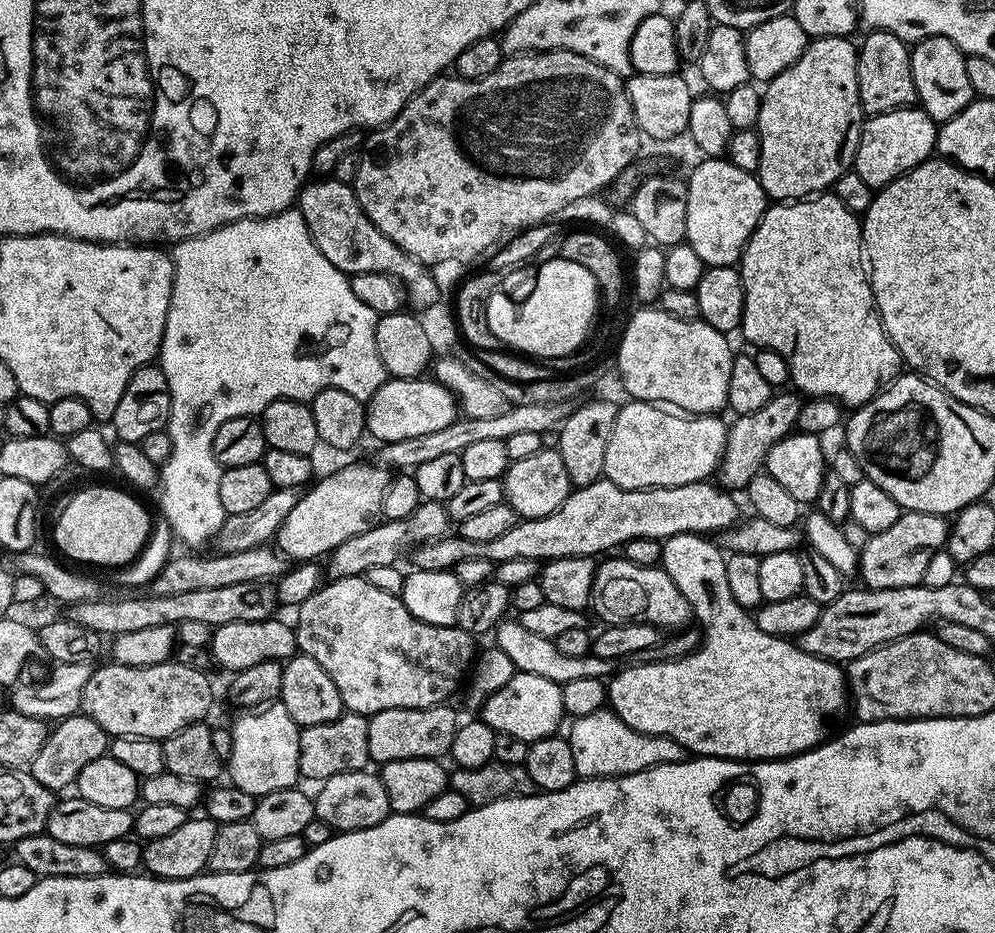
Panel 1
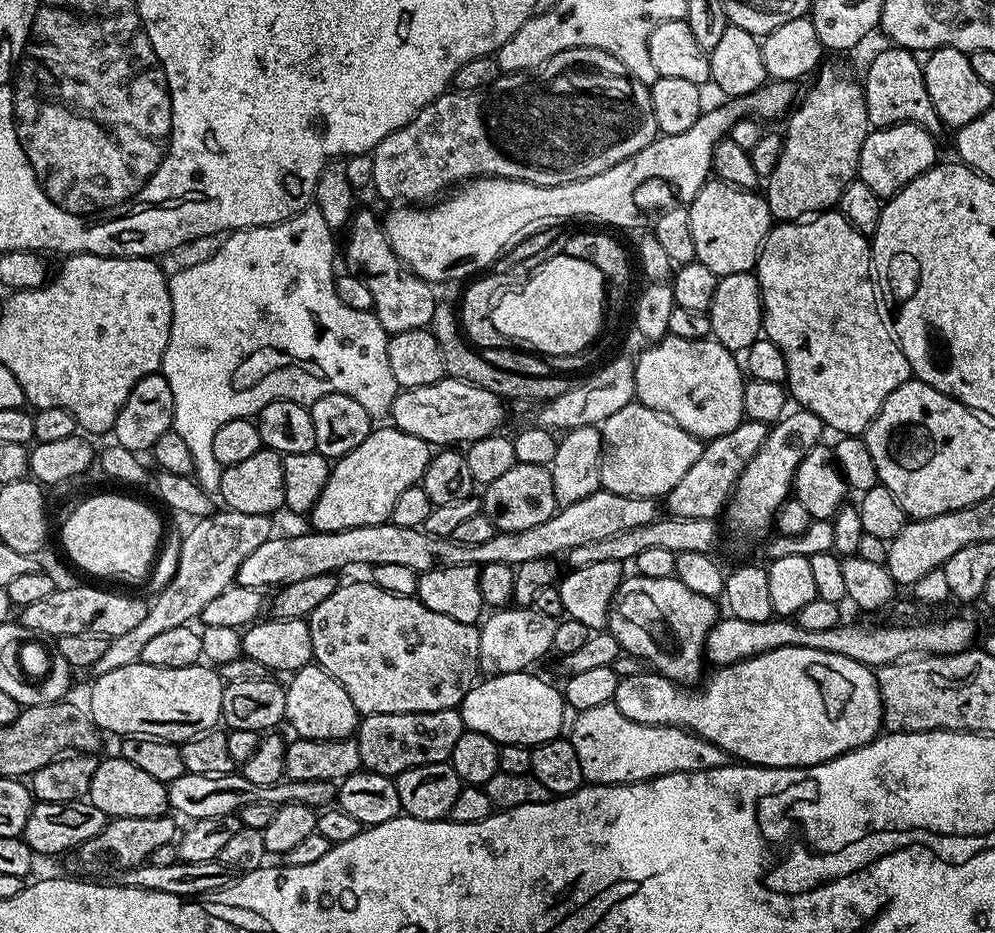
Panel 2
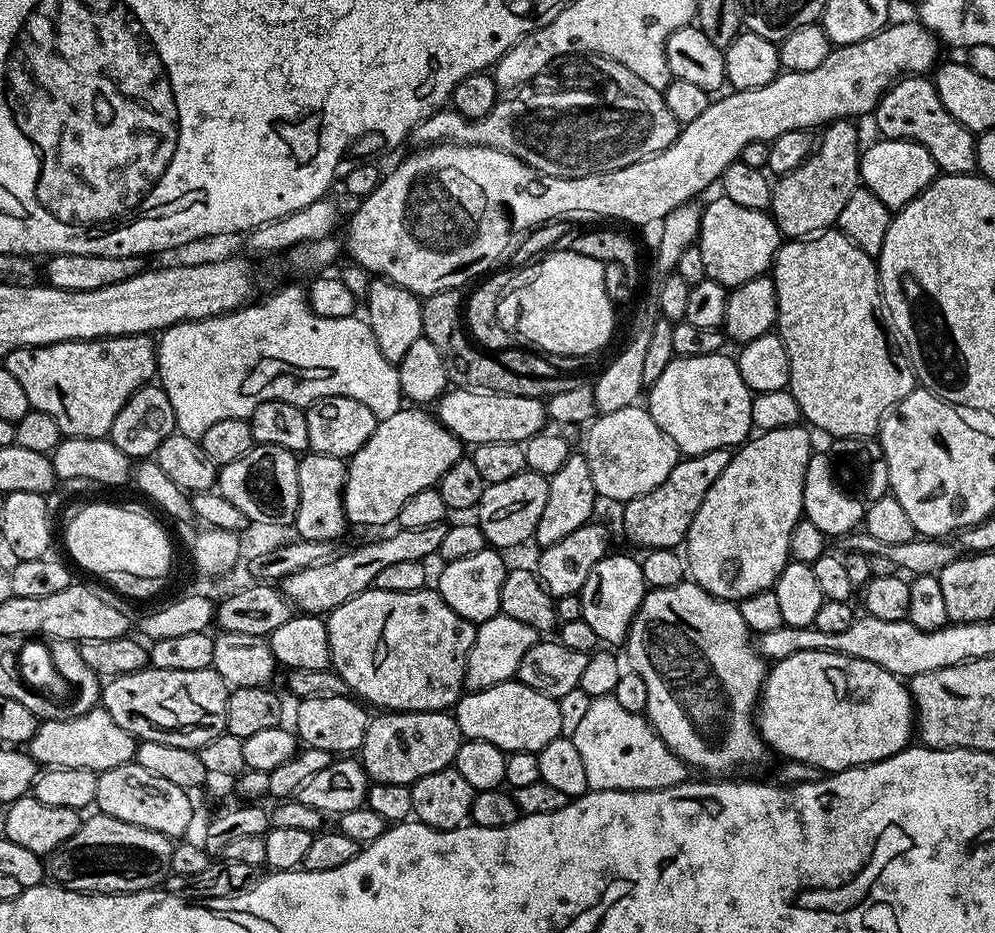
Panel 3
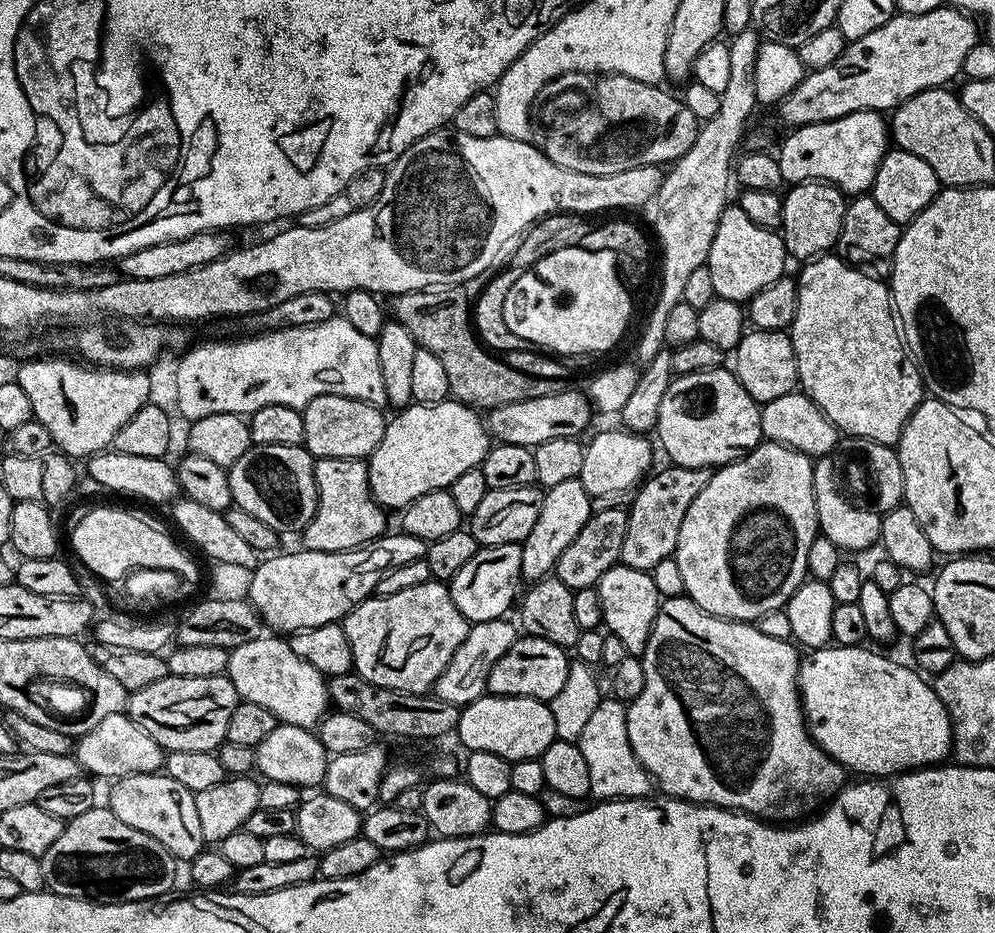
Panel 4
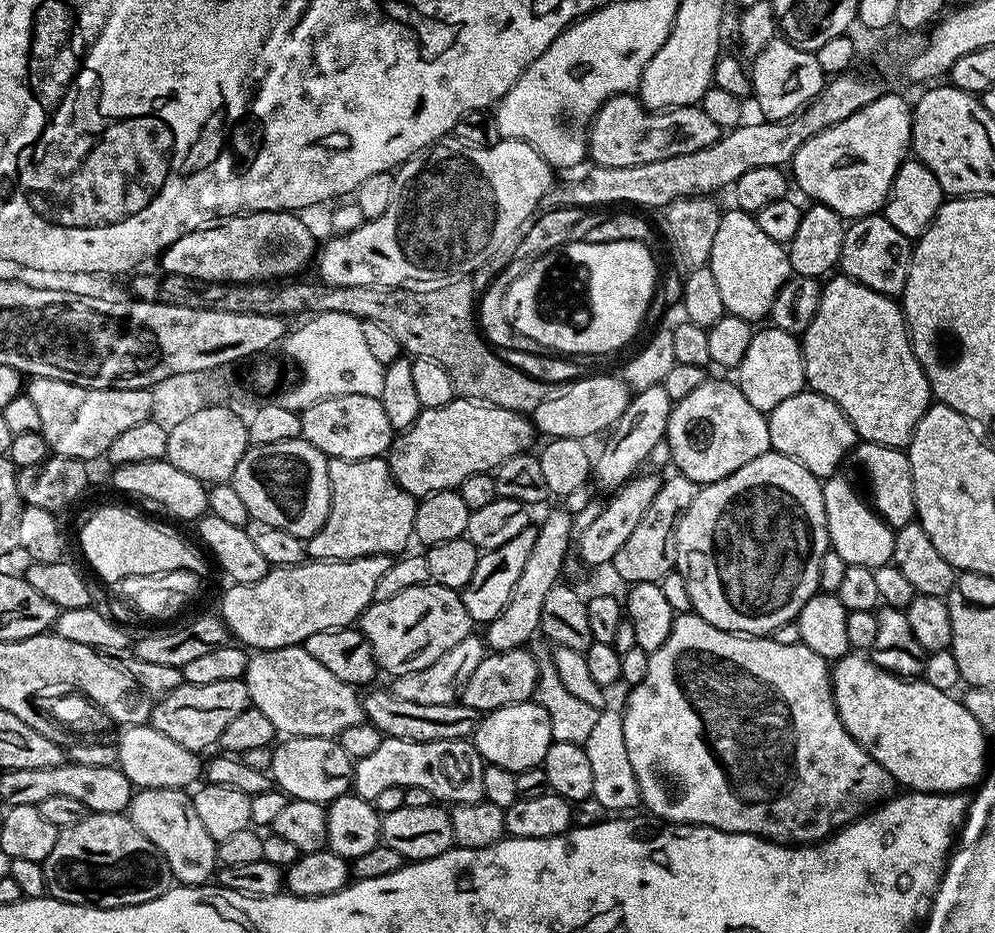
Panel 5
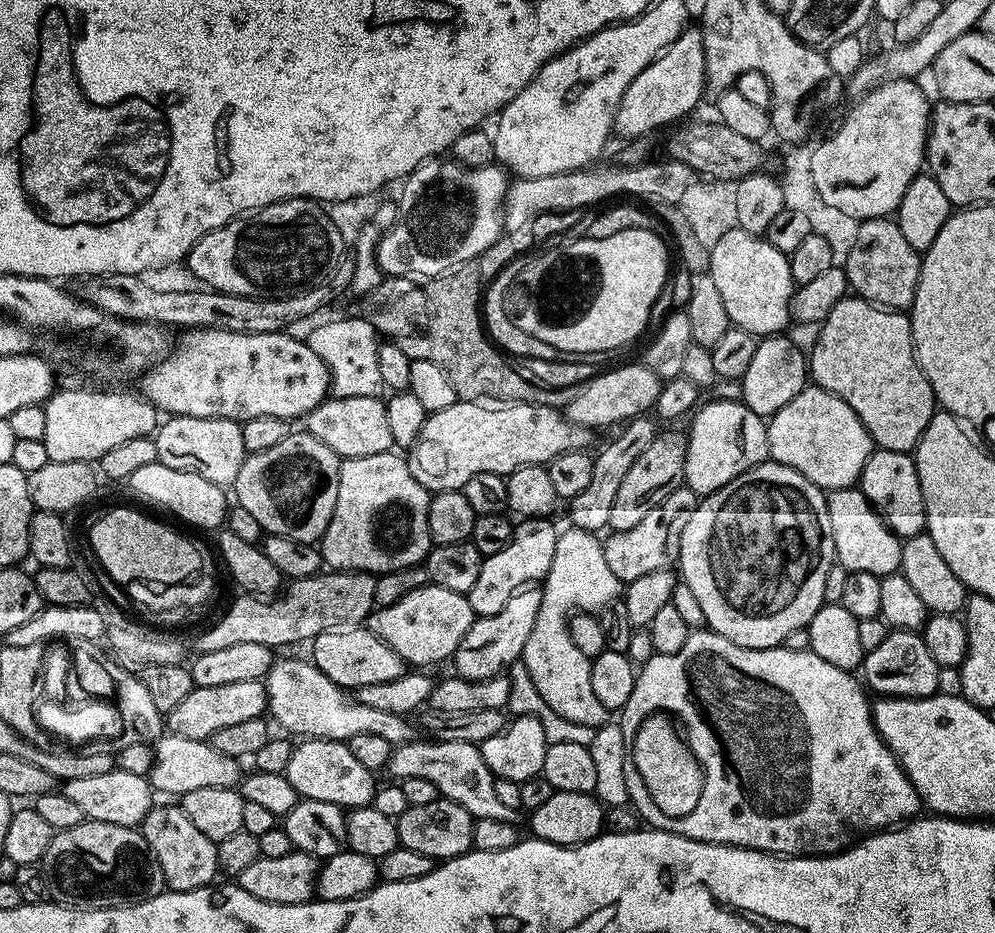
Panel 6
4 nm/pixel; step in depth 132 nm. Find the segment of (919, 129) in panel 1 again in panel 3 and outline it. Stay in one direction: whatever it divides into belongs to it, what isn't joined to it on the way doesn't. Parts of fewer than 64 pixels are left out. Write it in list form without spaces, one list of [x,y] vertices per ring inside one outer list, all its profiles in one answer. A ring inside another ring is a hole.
[[[877,139],[877,144],[872,144],[863,149],[860,154],[860,183],[879,198],[889,210],[899,210],[914,198],[921,196],[929,188],[938,175],[938,169],[934,158],[930,158],[930,150],[913,140],[885,140]]]

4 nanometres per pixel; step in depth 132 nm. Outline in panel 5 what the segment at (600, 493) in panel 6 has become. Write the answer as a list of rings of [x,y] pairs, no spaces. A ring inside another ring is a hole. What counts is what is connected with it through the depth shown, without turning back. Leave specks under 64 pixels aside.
[[[655,384],[646,390],[635,393],[629,399],[622,418],[618,418],[614,431],[607,437],[608,445],[601,450],[594,460],[594,484],[605,494],[618,491],[627,484],[648,460],[648,455],[656,447],[665,443],[668,434],[668,419],[672,413],[673,401],[667,396],[663,384]]]

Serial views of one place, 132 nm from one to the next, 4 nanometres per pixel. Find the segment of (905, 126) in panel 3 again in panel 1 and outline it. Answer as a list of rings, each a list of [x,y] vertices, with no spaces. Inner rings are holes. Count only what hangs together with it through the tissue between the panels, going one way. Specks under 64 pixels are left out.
[[[869,31],[864,41],[859,41],[858,55],[858,94],[860,104],[868,116],[886,114],[890,110],[906,108],[917,103],[914,90],[914,74],[910,74],[909,45],[889,32]]]

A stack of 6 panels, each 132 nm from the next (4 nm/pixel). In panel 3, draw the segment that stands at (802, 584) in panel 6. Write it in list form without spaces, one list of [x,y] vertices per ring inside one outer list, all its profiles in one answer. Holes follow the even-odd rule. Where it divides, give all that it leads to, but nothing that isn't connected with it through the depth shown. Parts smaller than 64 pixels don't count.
[[[791,424],[753,435],[732,452],[730,466],[726,466],[714,486],[706,490],[706,498],[702,498],[702,506],[698,506],[694,522],[690,522],[686,563],[691,579],[711,596],[739,602],[750,598],[750,594],[775,589],[776,579],[790,562],[790,534],[794,534],[794,526],[804,514],[802,490],[806,466],[814,451],[811,434],[807,427]]]

